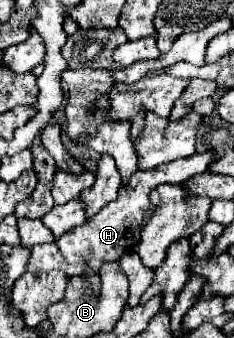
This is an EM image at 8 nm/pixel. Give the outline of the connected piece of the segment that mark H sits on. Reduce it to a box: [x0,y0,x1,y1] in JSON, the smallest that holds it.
[26,151,214,275]

